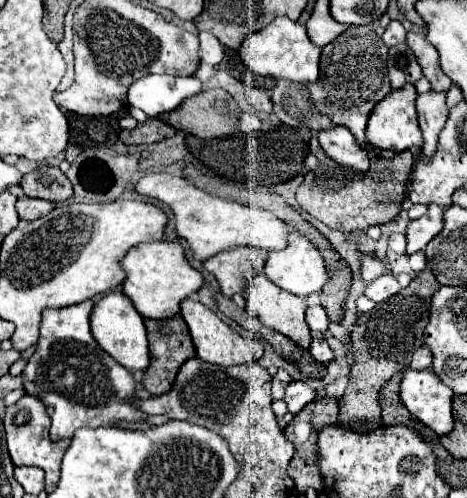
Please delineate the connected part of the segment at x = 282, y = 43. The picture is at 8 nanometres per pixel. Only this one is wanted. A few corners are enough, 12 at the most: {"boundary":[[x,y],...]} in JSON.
{"boundary":[[277,17],[239,49],[261,77],[319,79],[321,49]]}

